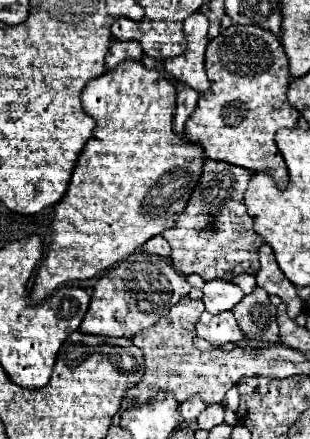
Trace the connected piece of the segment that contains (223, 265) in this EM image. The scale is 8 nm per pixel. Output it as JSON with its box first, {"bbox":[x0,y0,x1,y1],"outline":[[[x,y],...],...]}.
{"bbox":[162,158,262,282],"outline":[[[206,158],[202,176],[194,186],[194,192],[178,216],[174,228],[166,230],[162,236],[172,248],[170,260],[180,274],[200,274],[206,282],[214,278],[228,280],[236,274],[256,274],[258,272],[258,248],[262,238],[252,230],[252,218],[246,214],[244,190],[252,172],[232,164],[216,162]]]}

